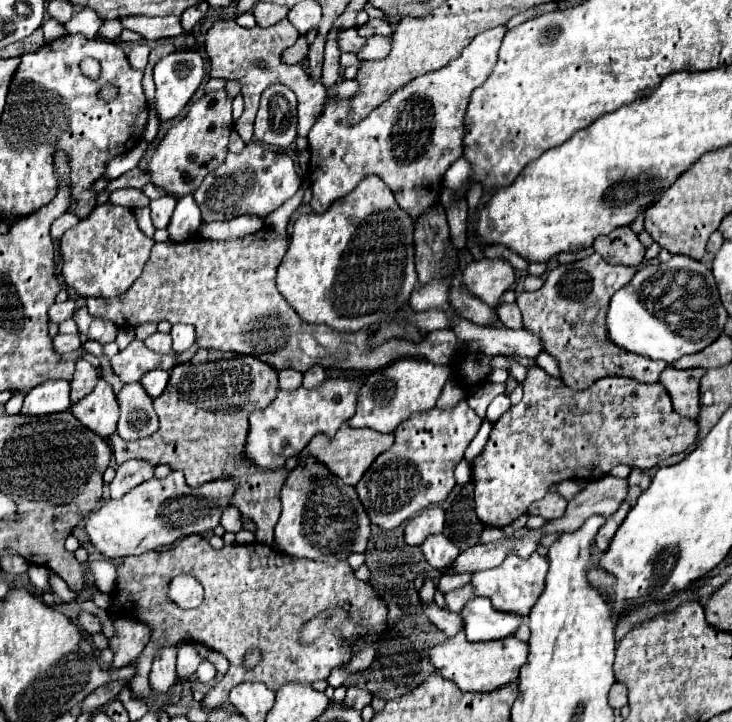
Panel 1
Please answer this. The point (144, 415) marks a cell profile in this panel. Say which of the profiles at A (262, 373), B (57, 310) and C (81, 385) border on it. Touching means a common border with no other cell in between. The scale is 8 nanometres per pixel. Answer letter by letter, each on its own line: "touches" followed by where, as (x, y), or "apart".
A: touches (148, 435)
B: apart
C: apart

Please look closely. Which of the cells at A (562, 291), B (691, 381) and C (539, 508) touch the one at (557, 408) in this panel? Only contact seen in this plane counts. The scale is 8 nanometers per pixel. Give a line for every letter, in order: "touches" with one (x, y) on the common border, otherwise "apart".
A: touches (604, 377)
B: touches (672, 403)
C: touches (537, 499)

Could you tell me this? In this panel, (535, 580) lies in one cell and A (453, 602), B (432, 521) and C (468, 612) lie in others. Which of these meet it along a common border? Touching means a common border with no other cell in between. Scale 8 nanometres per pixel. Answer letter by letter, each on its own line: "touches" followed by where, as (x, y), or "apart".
A: touches (472, 589)
B: apart
C: touches (498, 609)

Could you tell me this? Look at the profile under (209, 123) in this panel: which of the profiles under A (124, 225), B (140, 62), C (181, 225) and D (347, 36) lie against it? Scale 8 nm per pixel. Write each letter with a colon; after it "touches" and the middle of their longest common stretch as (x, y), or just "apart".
A: apart
B: apart
C: touches (184, 195)
D: apart

